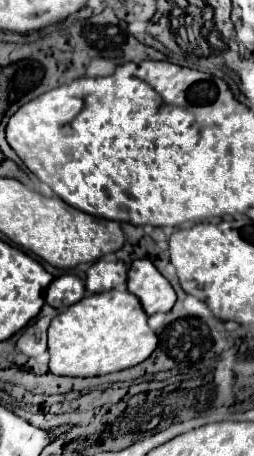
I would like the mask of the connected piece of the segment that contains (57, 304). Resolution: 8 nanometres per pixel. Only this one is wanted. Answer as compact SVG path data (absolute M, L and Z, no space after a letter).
M62 274L46 290L46 302L58 310L66 310L68 306L80 302L86 296L84 282L74 274Z

